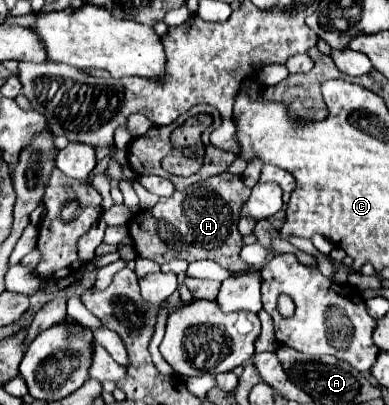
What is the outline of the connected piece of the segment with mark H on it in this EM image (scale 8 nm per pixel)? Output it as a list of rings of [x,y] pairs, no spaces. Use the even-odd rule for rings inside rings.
[[[221,173],[185,191],[175,191],[169,197],[161,197],[153,209],[139,211],[131,217],[131,241],[141,257],[153,259],[159,265],[171,259],[185,259],[187,263],[211,259],[233,273],[249,271],[251,265],[239,257],[243,249],[243,235],[237,229],[239,211],[249,193],[251,189],[243,183],[243,179],[231,173]]]

